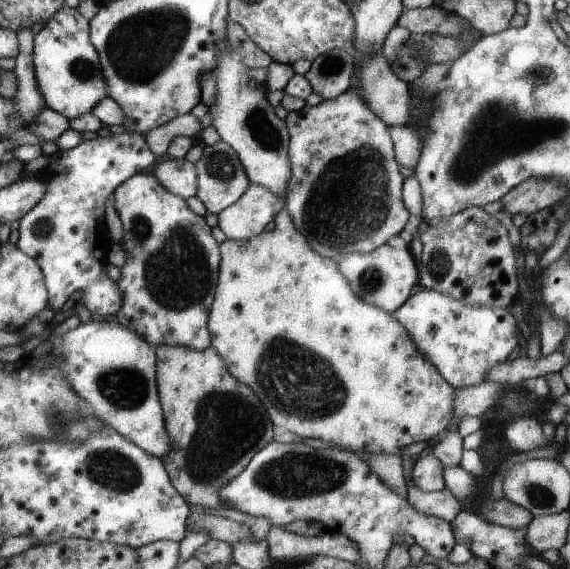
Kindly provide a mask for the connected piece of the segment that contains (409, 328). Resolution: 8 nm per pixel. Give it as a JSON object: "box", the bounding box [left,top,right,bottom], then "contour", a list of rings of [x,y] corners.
{"box":[394,288,517,389],"contour":[[[424,288],[407,298],[394,313],[420,354],[425,356],[438,369],[439,374],[456,389],[477,385],[483,381],[489,370],[498,362],[507,360],[507,356],[517,345],[514,330],[516,321],[509,309],[510,307],[475,307]]]}

